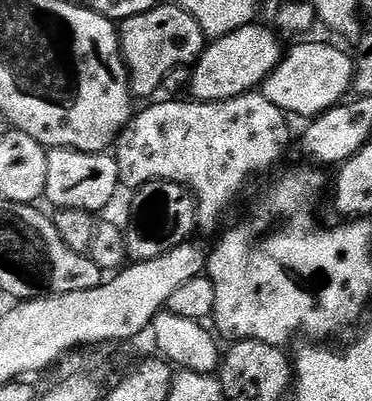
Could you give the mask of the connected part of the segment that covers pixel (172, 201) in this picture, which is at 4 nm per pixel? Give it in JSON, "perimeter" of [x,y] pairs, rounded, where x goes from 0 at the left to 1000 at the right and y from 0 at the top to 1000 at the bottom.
{"perimeter":[[[409,449],[371,466],[355,484],[363,484],[352,494],[363,536],[344,549],[331,574],[344,646],[368,653],[411,648],[516,591],[513,581],[530,566],[530,516],[503,466],[473,454]]]}

